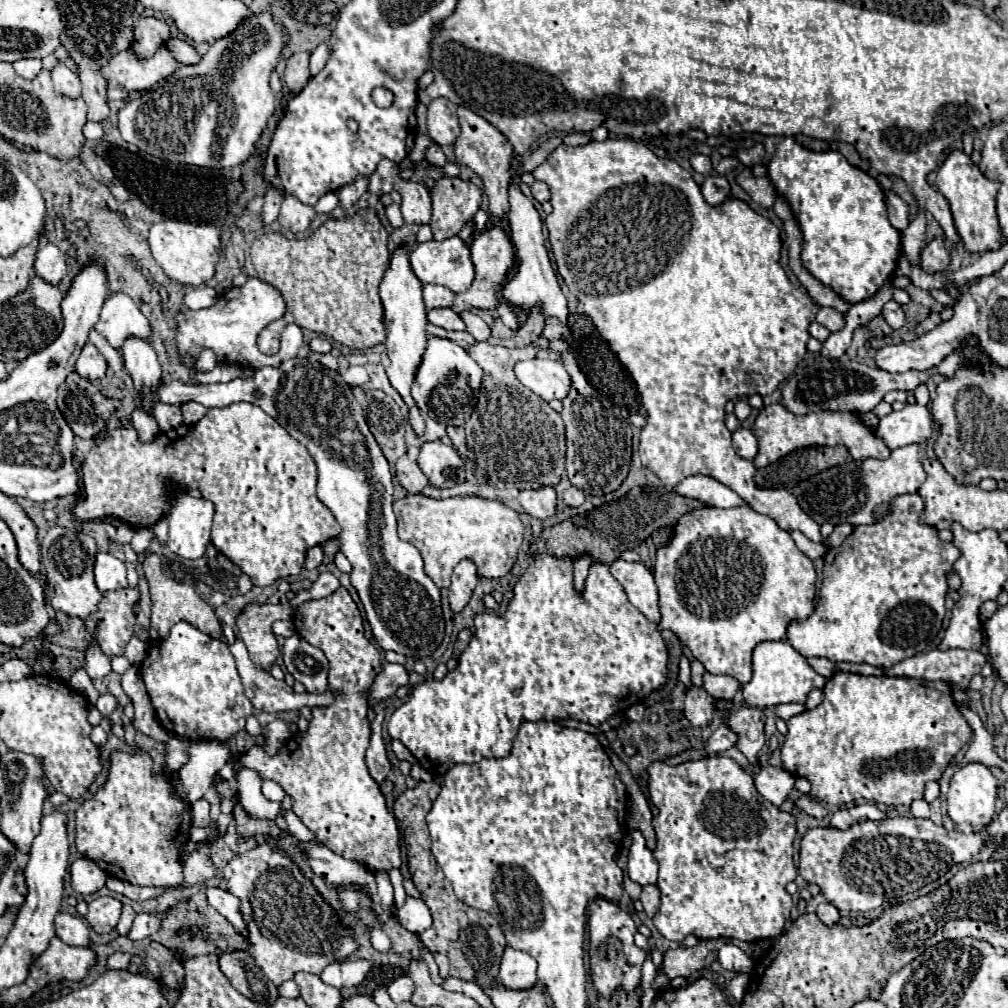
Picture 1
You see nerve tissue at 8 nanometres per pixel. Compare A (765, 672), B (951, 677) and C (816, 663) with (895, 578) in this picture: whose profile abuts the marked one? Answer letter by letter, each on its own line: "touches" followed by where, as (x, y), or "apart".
A: touches (795, 649)
B: touches (905, 658)
C: touches (822, 657)

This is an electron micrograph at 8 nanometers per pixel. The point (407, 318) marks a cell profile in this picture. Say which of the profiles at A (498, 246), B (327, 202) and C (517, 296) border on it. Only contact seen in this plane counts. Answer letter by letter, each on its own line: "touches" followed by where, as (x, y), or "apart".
A: apart
B: apart
C: apart

